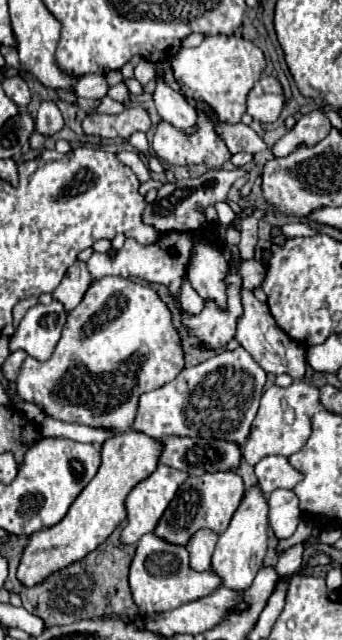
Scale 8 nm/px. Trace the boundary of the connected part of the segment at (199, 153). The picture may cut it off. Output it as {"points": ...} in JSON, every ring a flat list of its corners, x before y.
{"points":[[205,118,197,124,197,136,181,136,177,128,169,128,169,124,159,122,153,138,153,152,173,166,207,164,211,168,219,168,231,158,229,150,221,144,221,138]]}

